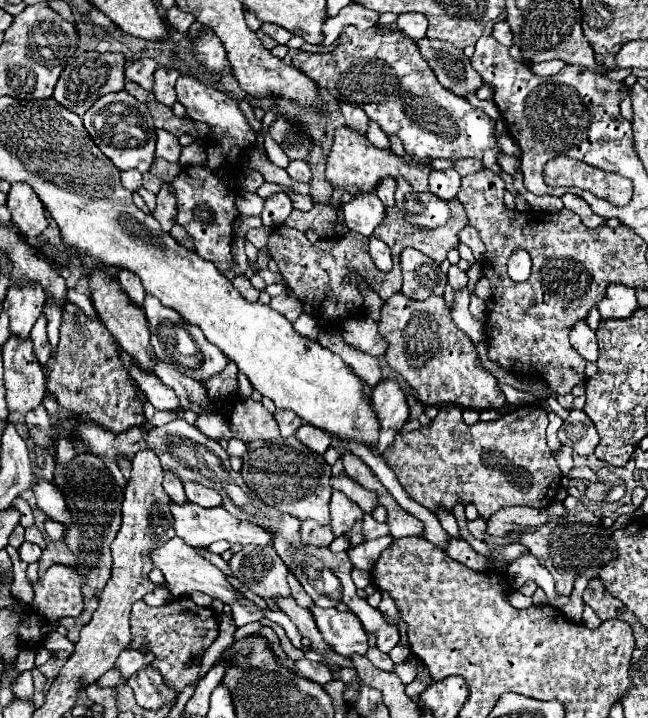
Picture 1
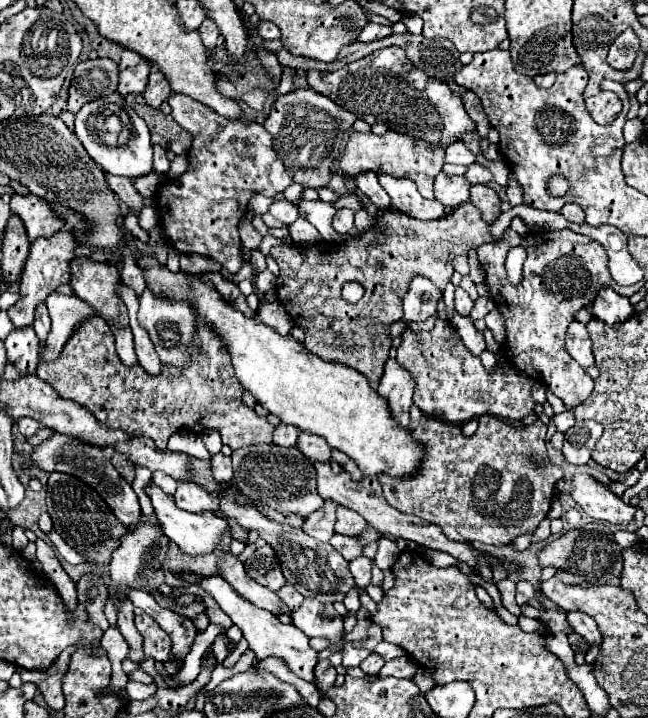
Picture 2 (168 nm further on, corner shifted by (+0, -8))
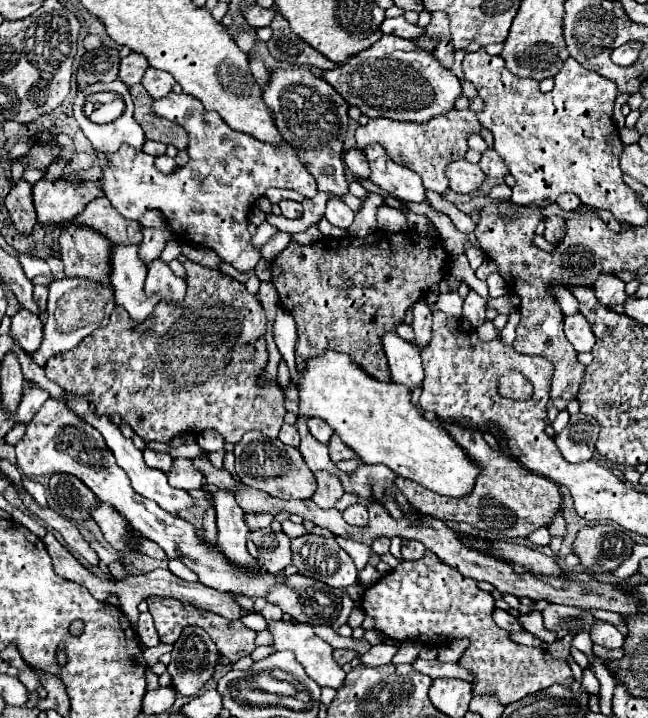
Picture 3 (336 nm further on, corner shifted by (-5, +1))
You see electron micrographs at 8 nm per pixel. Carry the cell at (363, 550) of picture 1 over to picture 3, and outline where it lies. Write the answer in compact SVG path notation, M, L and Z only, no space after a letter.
M366 564L366 568L360 572L360 582L362 582L366 588L368 588L368 586L372 586L378 578L380 578L378 570L376 570L374 566L370 566L370 564Z

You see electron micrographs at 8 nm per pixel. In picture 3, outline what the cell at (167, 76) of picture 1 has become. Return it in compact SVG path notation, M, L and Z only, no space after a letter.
M148 68L144 78L142 78L142 86L148 90L148 94L158 100L158 98L164 98L172 86L174 86L174 76L168 74L168 72L160 72L156 68Z

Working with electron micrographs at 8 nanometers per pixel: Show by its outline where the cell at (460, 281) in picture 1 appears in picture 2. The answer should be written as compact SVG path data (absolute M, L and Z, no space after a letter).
M457 287L457 291L455 291L455 309L457 309L457 313L463 315L463 317L469 317L469 313L471 313L471 309L473 309L471 297L469 297L467 291L461 289L461 287Z

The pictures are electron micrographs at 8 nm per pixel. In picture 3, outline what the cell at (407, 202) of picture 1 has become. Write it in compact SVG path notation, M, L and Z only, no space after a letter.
M370 146L364 150L368 164L370 164L370 180L378 184L388 194L396 196L398 200L408 202L428 202L426 188L422 184L422 178L396 162L392 162L382 146Z

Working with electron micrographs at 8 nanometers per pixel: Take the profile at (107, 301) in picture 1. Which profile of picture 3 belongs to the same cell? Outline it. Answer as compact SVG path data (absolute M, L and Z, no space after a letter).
M68 224L66 230L62 228L60 234L60 258L64 264L64 274L70 278L88 278L92 282L110 286L110 254L112 254L112 244L98 234L96 230L90 230L86 226L74 226Z

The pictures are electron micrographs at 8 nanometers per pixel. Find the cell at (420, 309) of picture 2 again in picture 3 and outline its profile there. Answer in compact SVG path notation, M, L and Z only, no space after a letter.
M418 300L412 306L412 314L414 314L414 334L416 334L416 346L426 346L430 340L430 326L432 326L432 310L428 306L426 300Z

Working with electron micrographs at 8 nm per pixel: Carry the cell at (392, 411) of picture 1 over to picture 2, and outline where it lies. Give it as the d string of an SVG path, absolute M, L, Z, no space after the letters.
M387 359L385 373L379 381L377 393L389 401L389 409L395 421L401 423L401 427L409 425L409 407L413 403L413 391L415 381L411 373L397 363L397 359Z

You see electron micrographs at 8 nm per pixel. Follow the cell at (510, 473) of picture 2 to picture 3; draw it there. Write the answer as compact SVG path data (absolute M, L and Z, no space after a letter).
M436 420L436 422L480 468L480 474L476 476L476 484L472 492L466 494L464 498L440 496L436 492L430 492L428 488L422 488L412 480L396 478L396 488L408 498L408 502L416 510L420 510L422 514L432 514L434 518L440 518L444 522L464 522L478 528L480 532L492 536L504 536L504 538L526 538L536 528L548 526L552 522L552 516L562 502L558 486L552 480L530 472L518 460L506 454L502 448L490 446L478 430L464 428L464 426L450 426L450 422L444 420Z

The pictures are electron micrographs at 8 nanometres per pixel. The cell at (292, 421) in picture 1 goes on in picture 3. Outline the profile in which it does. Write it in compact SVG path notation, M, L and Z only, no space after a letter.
M282 424L278 438L280 438L284 444L288 444L288 446L294 446L294 448L300 446L300 434L298 434L298 430L296 430L294 424Z

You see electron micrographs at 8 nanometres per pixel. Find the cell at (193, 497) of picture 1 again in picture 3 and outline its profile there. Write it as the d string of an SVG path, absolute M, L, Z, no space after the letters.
M176 458L168 472L168 482L180 490L202 490L204 476L188 462L188 458Z

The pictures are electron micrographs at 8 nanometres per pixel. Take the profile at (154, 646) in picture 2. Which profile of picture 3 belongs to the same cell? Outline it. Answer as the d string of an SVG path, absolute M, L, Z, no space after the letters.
M148 612L140 614L138 634L140 634L140 638L142 638L142 642L146 646L158 646L160 644L160 636L156 634L156 628L154 628L154 622L152 622L152 614L148 614Z

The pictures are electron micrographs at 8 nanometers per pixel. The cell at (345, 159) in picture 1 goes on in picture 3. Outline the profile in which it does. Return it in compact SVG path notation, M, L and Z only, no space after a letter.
M450 110L440 118L432 118L426 124L412 124L412 122L396 122L388 118L374 118L366 126L358 126L356 130L356 148L364 150L372 144L384 146L386 154L400 166L406 166L420 174L424 186L434 192L448 190L448 178L444 176L444 168L448 162L464 158L468 146L466 138L470 134L478 134L482 130L476 114L472 110Z

